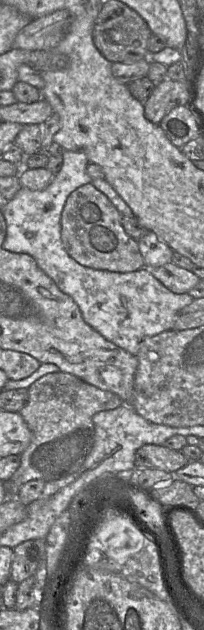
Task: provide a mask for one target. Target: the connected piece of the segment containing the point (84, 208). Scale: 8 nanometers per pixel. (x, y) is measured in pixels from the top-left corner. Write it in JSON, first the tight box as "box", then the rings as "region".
{"box":[61,183,143,273],"region":[[[91,183],[75,189],[61,214],[61,240],[67,254],[80,265],[96,270],[129,273],[143,268],[138,241],[126,233],[122,217],[108,197]]]}

